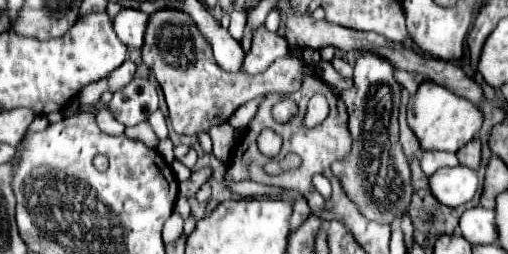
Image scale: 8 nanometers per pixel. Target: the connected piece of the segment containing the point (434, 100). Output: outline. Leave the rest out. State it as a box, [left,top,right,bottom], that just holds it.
[408,80,482,152]

